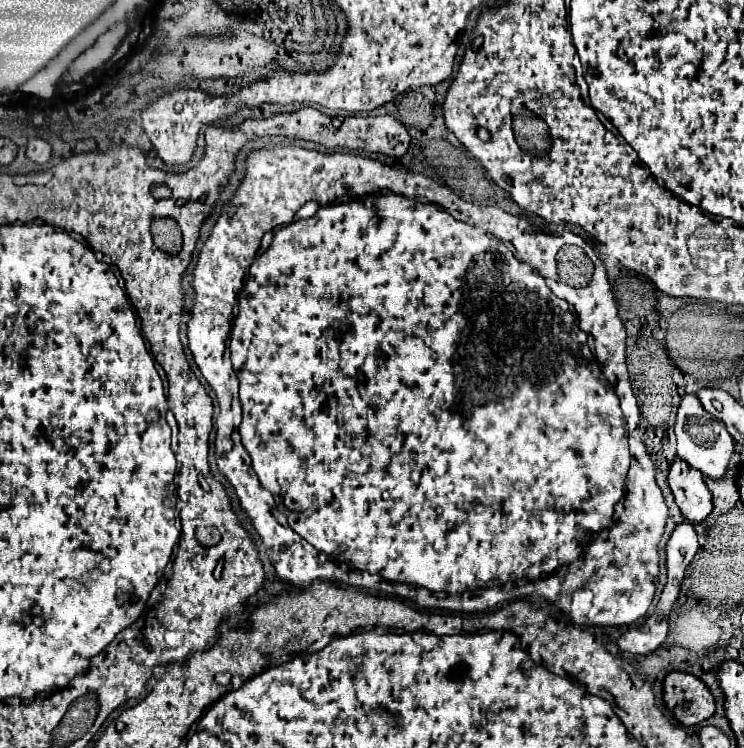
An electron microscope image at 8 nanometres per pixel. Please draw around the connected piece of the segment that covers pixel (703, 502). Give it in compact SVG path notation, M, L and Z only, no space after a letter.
M676 459L672 463L668 485L686 521L702 523L712 513L712 493L708 491L702 473L690 469L684 461Z

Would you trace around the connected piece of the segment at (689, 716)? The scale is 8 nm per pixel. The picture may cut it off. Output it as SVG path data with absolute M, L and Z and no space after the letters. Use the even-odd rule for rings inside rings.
M670 673L664 681L664 701L670 711L682 711L686 725L696 725L710 719L716 711L712 691L702 679L690 673ZM686 703L686 711L684 705Z

